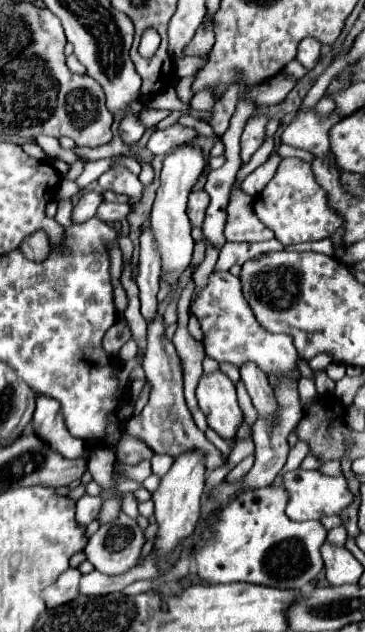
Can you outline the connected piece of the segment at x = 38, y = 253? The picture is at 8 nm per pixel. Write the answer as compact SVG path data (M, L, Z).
M38 231L36 235L30 235L24 239L24 243L20 245L20 251L28 259L42 263L42 259L48 259L48 255L50 255L50 245L48 245L46 235L42 231Z

